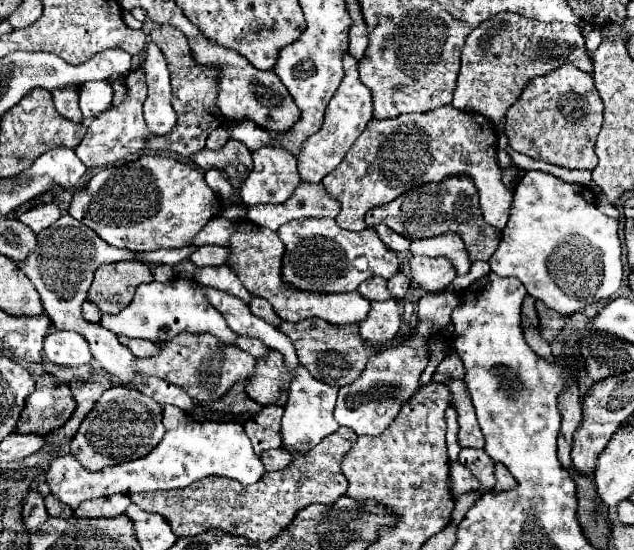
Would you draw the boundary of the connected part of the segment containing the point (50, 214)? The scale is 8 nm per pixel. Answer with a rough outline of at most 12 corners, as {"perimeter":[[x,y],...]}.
{"perimeter":[[39,205],[21,213],[23,221],[35,233],[47,229],[57,217],[59,207]]}

